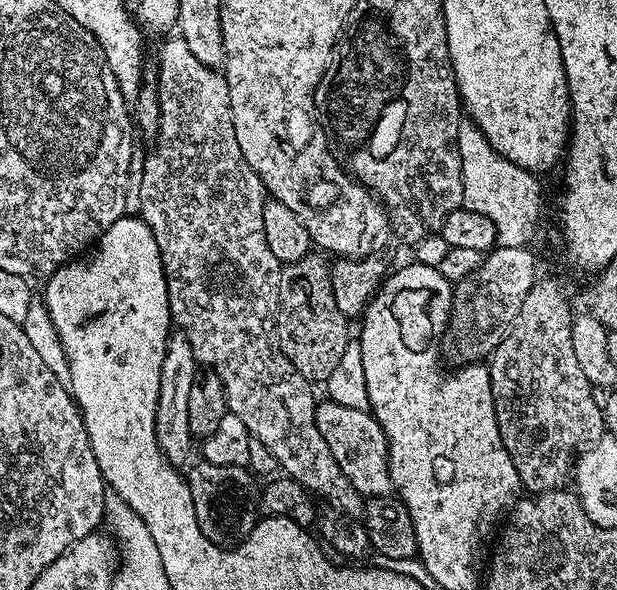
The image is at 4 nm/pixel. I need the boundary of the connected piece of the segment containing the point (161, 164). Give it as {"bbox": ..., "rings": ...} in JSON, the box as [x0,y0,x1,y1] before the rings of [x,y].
{"bbox":[139,38,363,517],"rings":[[[180,38],[174,40],[166,39],[165,45],[161,48],[161,57],[157,60],[157,78],[155,85],[158,92],[159,110],[161,111],[161,121],[153,153],[145,160],[145,169],[141,172],[141,206],[139,215],[147,226],[151,226],[151,234],[155,234],[155,242],[161,251],[161,261],[165,267],[165,281],[167,282],[167,294],[169,295],[169,315],[172,323],[187,336],[187,342],[194,348],[194,358],[198,365],[208,366],[213,369],[219,378],[223,378],[225,383],[225,393],[229,403],[229,411],[234,412],[239,418],[243,418],[243,426],[247,426],[249,435],[253,437],[258,445],[261,444],[277,459],[277,464],[281,467],[280,471],[289,476],[295,482],[299,482],[302,487],[313,493],[316,497],[322,496],[333,508],[342,508],[349,516],[360,517],[363,512],[363,497],[355,486],[339,470],[339,462],[331,454],[327,442],[323,442],[323,434],[319,434],[317,429],[317,406],[318,397],[313,397],[314,385],[291,366],[291,362],[283,355],[280,346],[275,343],[275,317],[277,315],[277,287],[281,277],[282,263],[275,258],[275,254],[268,248],[267,237],[263,230],[263,214],[267,193],[265,183],[247,166],[243,158],[243,150],[239,150],[239,142],[235,138],[235,126],[233,125],[233,115],[231,114],[231,102],[229,101],[229,87],[224,75],[216,68],[208,68],[191,50],[187,48],[187,42]]]}

